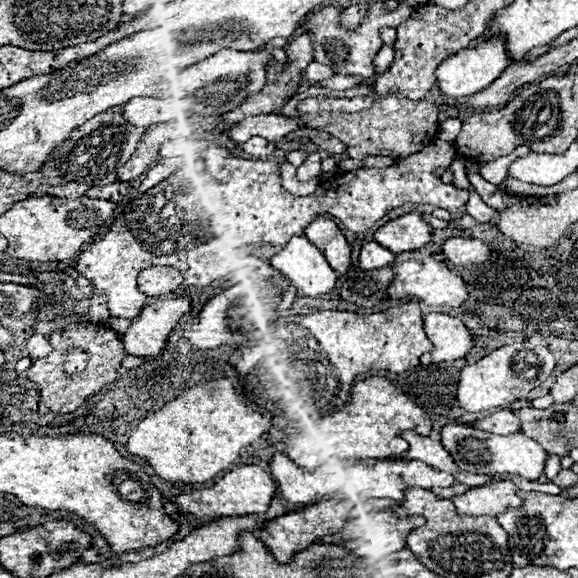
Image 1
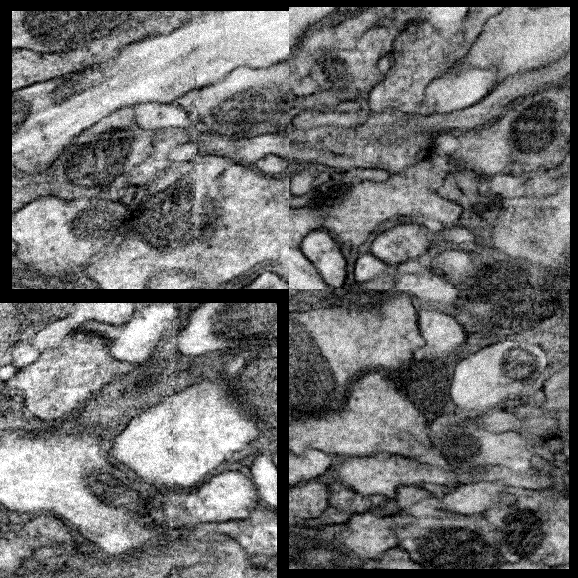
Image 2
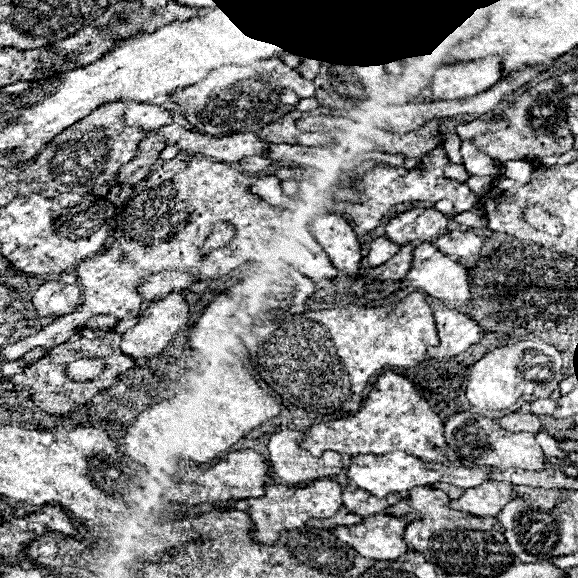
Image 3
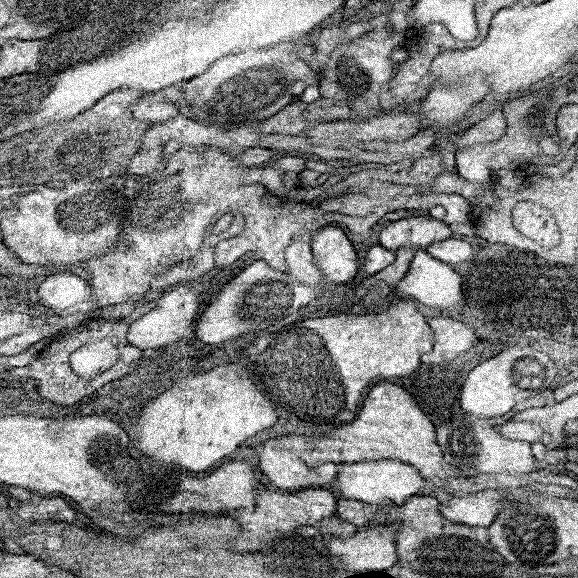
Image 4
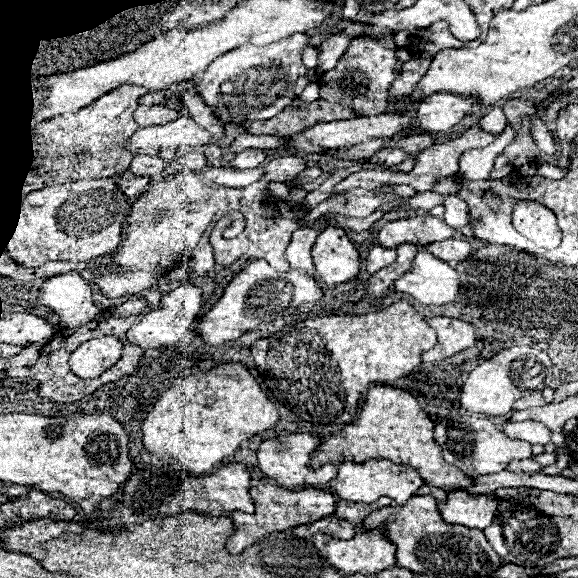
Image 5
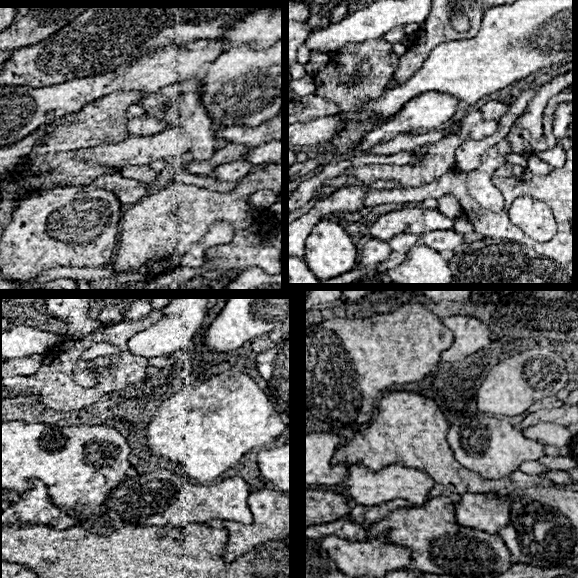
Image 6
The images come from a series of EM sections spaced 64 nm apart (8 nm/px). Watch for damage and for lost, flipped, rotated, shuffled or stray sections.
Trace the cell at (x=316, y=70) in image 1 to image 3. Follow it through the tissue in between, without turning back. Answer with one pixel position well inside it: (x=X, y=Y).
(x=232, y=98)

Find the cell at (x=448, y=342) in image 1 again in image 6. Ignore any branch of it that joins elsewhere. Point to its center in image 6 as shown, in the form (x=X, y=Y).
(x=471, y=336)

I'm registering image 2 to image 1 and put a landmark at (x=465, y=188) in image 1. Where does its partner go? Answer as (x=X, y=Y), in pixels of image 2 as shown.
(x=460, y=201)

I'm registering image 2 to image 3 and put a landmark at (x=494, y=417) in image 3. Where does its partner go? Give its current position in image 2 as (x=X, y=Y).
(x=478, y=417)

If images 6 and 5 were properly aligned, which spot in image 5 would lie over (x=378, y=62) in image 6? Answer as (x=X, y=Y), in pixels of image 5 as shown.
(x=384, y=69)

